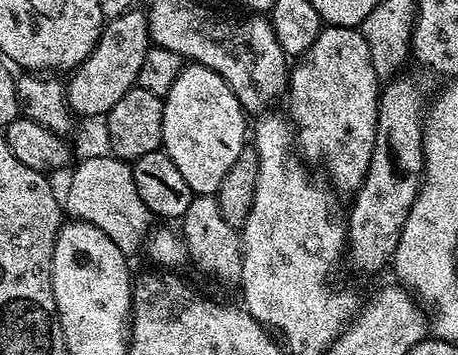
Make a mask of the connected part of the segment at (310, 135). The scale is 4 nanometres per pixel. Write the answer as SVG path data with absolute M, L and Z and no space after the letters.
M326 25L316 43L291 68L288 117L296 134L297 152L307 162L323 165L329 184L339 194L353 195L364 183L376 147L379 96L380 78L372 67L368 39L353 25Z

